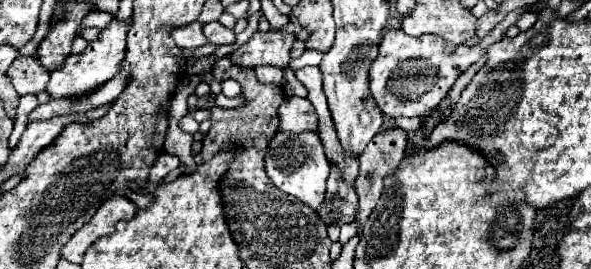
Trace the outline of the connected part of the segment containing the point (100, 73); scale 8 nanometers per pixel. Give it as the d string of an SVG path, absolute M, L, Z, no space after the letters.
M113 17L113 21L107 27L99 29L97 39L91 41L83 53L71 53L67 57L63 69L55 69L51 73L51 79L47 85L47 91L51 93L51 97L85 95L85 93L93 91L95 87L103 85L105 81L109 81L111 77L115 77L119 71L119 63L125 57L125 35L127 35L129 25L131 25L131 17L129 19Z

